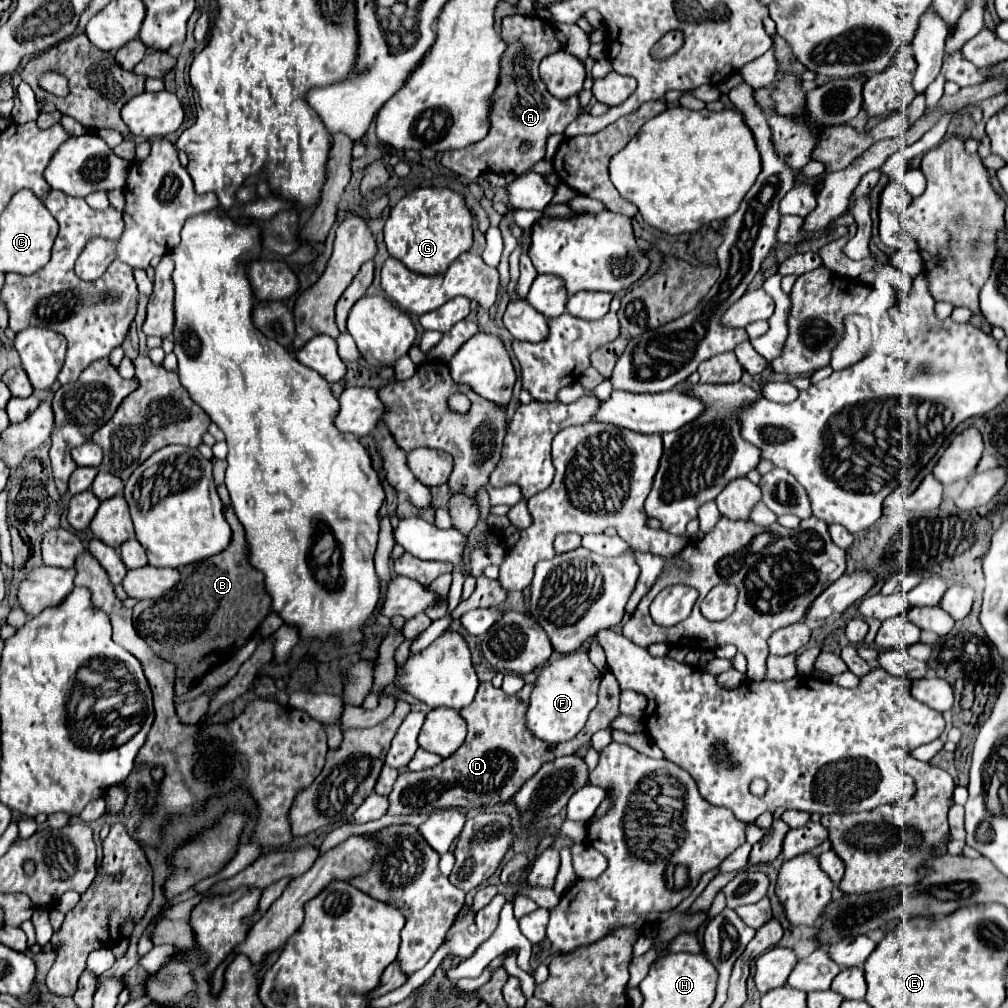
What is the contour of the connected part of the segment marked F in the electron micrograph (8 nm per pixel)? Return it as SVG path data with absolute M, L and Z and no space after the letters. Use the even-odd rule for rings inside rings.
M578 649L574 653L562 655L560 659L548 663L534 685L530 695L530 707L526 713L530 731L548 743L568 741L574 737L586 723L590 711L596 707L596 693L602 681L602 673L590 663L588 653Z

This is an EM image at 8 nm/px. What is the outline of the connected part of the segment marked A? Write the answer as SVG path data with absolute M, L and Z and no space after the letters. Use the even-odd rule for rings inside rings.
M510 15L510 17L504 17L502 19L502 29L500 29L500 35L504 35L504 39L508 41L508 49L502 57L502 77L500 77L500 85L498 85L498 93L494 93L494 113L492 113L492 127L490 127L490 133L482 139L482 141L476 141L464 149L452 149L452 151L444 151L442 155L442 165L470 181L476 181L480 173L514 173L514 175L520 175L524 171L528 171L532 165L536 165L538 161L542 161L544 157L544 151L546 151L546 137L552 135L552 133L564 133L564 129L582 115L582 105L580 105L580 99L578 97L570 97L570 99L556 99L552 97L548 91L546 91L546 85L542 83L540 75L538 75L538 63L550 55L550 53L556 53L560 49L560 43L554 35L554 27L550 21L544 21L544 19L534 19L536 15ZM522 141L530 141L532 143L532 149L528 153L518 153L518 147Z

